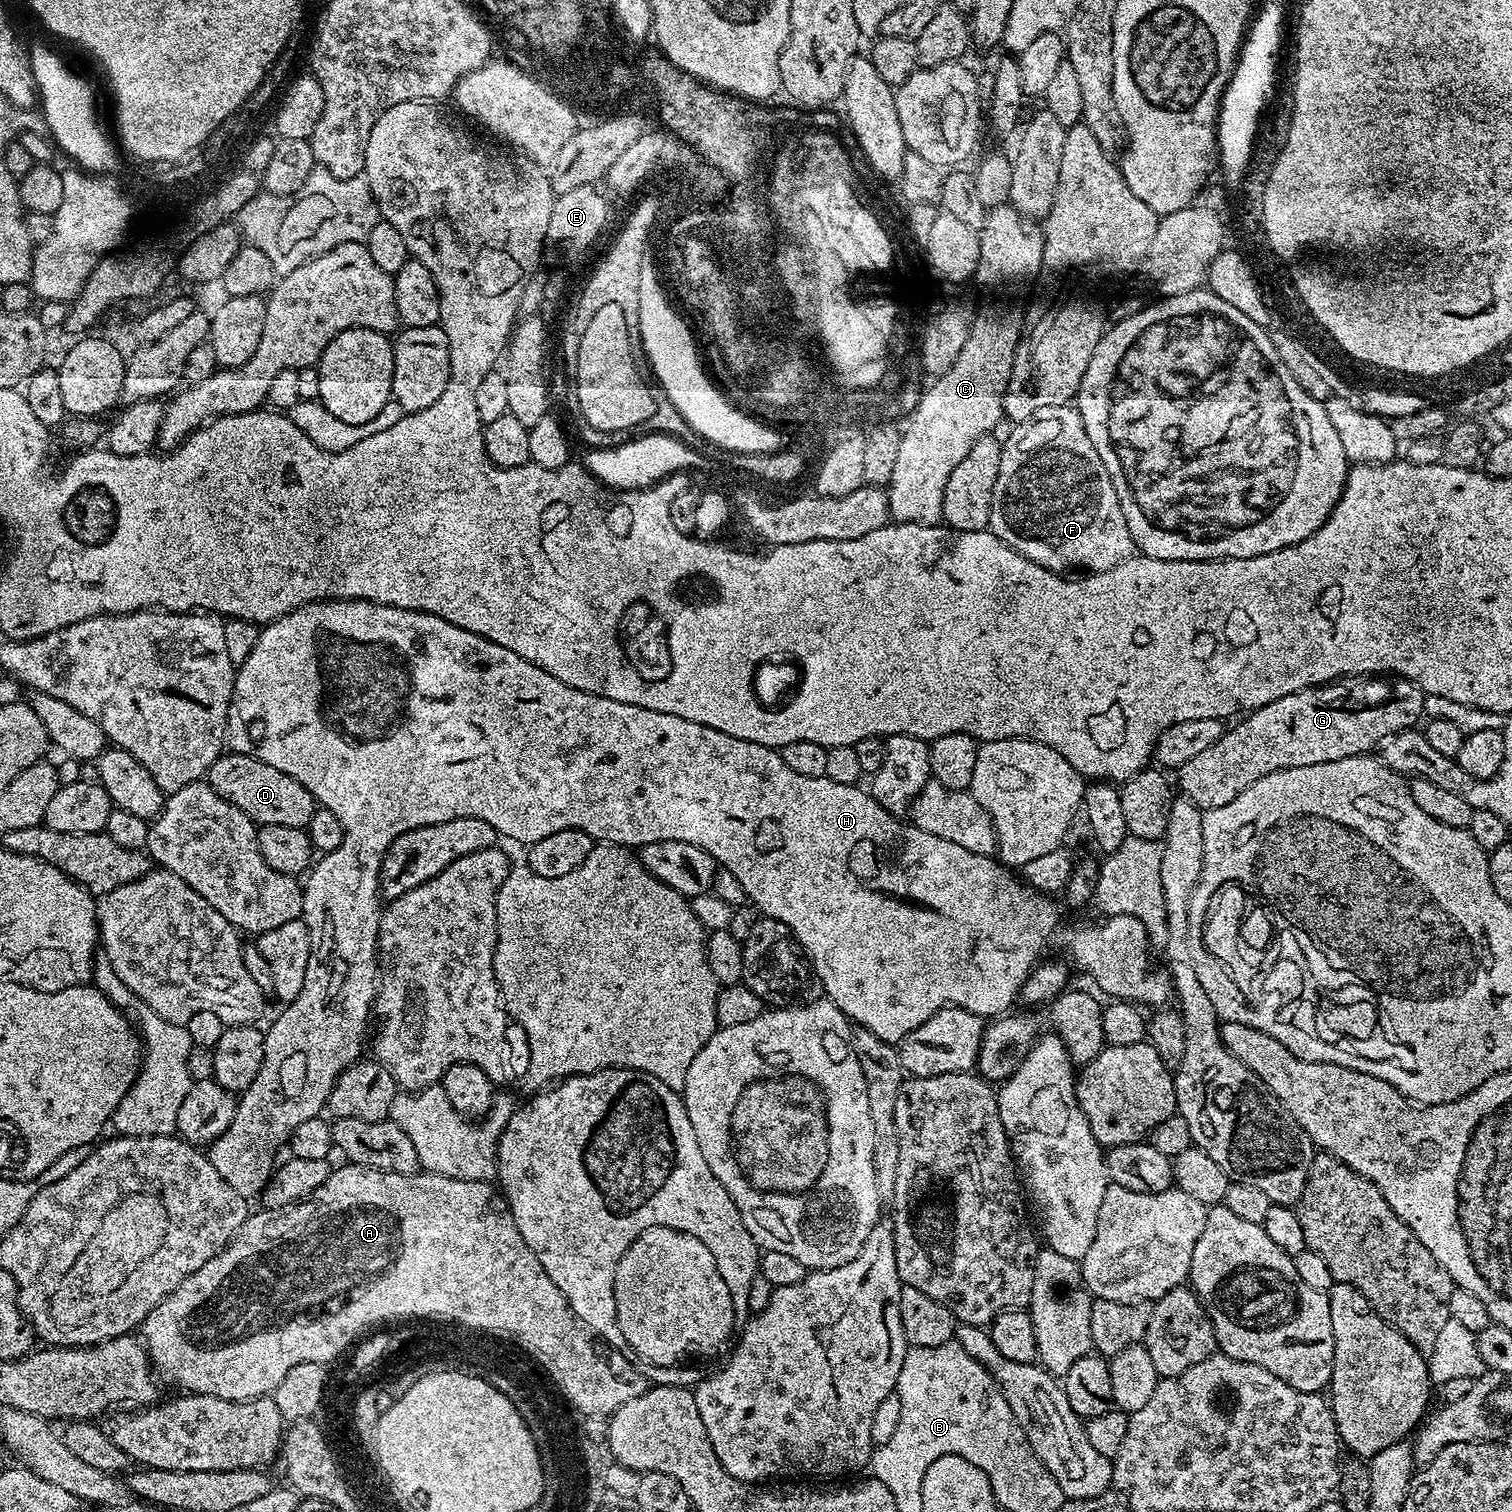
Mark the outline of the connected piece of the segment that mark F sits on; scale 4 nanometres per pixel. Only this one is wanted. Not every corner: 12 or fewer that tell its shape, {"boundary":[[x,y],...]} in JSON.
{"boundary":[[1071,403],[1002,440],[988,528],[1051,572],[1137,551]]}

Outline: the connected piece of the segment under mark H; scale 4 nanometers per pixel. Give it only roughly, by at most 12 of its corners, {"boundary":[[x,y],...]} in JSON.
{"boundary":[[429,612],[263,625],[233,752],[344,831],[206,1152],[245,1198],[361,1059],[380,867],[482,818],[702,846],[893,1046],[1141,917]]}

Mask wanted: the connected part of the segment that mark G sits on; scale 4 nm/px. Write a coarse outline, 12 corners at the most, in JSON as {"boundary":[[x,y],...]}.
{"boundary":[[1341,678],[1243,717],[1178,769],[1201,810],[1415,729],[1415,684]]}

